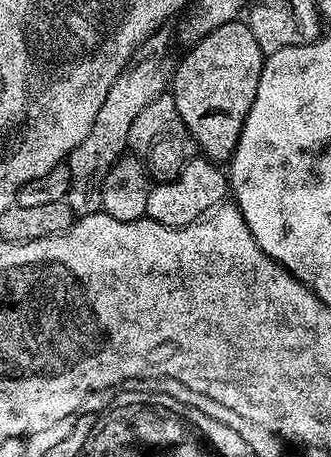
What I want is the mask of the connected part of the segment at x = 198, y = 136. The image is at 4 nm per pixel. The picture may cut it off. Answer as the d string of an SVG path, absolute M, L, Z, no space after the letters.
M239 20L216 28L216 32L208 32L208 36L193 43L187 50L190 51L176 62L172 70L172 93L176 112L180 112L180 120L184 120L190 135L194 137L197 149L205 157L219 164L229 163L240 140L248 108L252 108L252 100L256 100L256 84L260 80L264 61L262 49L260 44L256 44L245 21Z

